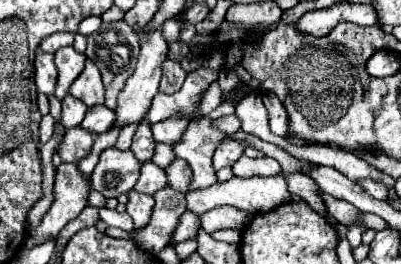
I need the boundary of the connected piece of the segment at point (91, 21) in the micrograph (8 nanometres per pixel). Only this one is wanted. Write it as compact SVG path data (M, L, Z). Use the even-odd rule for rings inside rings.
M86 17L86 19L82 21L82 25L78 27L78 33L84 35L84 37L88 37L88 35L96 33L96 31L100 29L100 25L102 25L102 19L100 19L100 17Z

